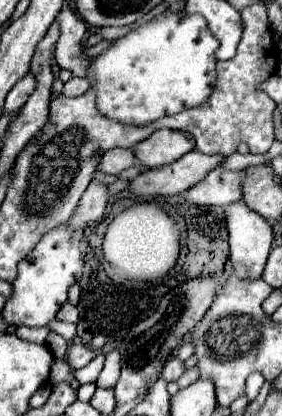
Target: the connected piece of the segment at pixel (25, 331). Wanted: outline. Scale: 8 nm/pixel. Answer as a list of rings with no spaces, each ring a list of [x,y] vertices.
[[[20,326],[20,328],[16,328],[16,336],[20,336],[26,342],[44,344],[44,340],[48,336],[48,328],[26,328],[26,326]]]

